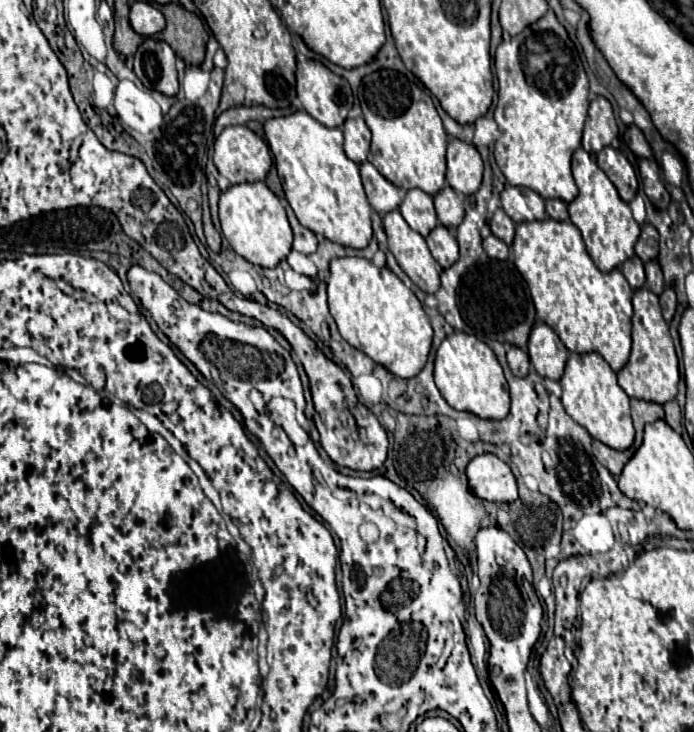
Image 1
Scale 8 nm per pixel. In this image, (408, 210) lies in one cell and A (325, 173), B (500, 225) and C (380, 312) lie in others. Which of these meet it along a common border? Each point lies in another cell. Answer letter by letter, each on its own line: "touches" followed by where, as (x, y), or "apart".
A: apart
B: apart
C: apart

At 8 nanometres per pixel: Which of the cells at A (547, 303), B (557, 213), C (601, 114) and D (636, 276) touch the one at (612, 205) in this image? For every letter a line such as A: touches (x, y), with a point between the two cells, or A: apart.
A: touches (587, 250)
B: touches (567, 211)
C: touches (587, 151)
D: touches (625, 260)

